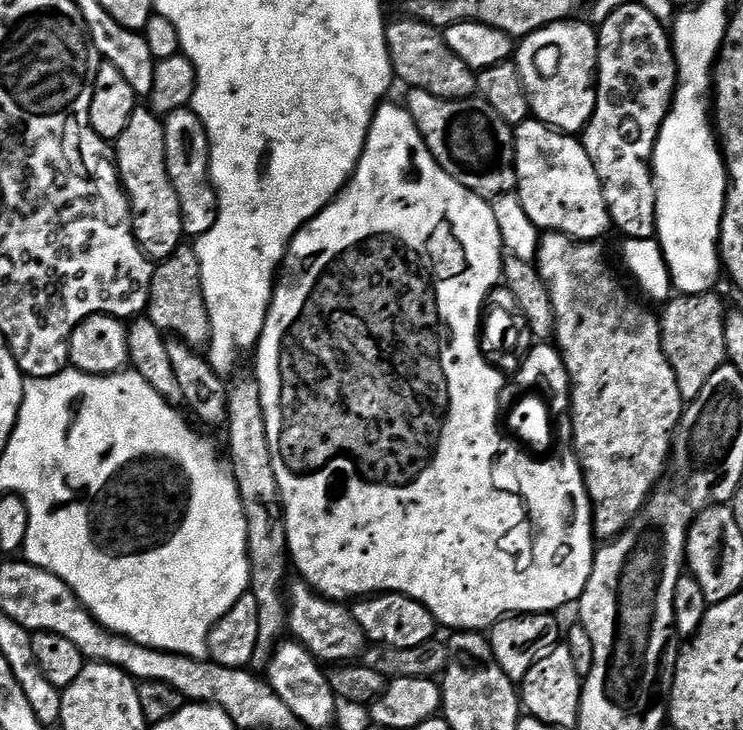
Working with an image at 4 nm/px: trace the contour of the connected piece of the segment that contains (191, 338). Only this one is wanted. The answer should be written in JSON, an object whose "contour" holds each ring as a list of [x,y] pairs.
{"contour":[[[181,244],[153,269],[145,311],[146,317],[162,333],[187,343],[195,350],[205,347],[210,341],[208,311],[201,288],[201,267],[191,245]]]}

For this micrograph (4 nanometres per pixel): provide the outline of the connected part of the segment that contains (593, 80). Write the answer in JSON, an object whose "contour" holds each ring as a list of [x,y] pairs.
{"contour":[[[579,19],[563,20],[546,26],[534,34],[523,37],[514,52],[514,63],[520,72],[528,95],[531,115],[557,132],[583,133],[594,114],[597,88],[597,64],[599,62],[599,38],[591,23],[579,24]]]}

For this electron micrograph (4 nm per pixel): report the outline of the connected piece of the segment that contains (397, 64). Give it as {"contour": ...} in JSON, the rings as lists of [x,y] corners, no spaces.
{"contour":[[[403,19],[393,24],[391,21],[386,27],[386,46],[395,79],[408,84],[409,89],[426,90],[438,98],[467,100],[475,97],[477,73],[446,46],[443,31],[421,20]]]}

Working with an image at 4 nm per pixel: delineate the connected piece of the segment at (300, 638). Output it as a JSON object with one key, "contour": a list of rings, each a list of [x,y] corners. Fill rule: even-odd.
{"contour":[[[299,578],[293,579],[287,585],[286,603],[288,605],[287,631],[318,661],[328,666],[340,666],[345,662],[355,661],[365,651],[364,631],[362,626],[358,626],[347,603],[328,600],[318,595],[306,581]]]}

